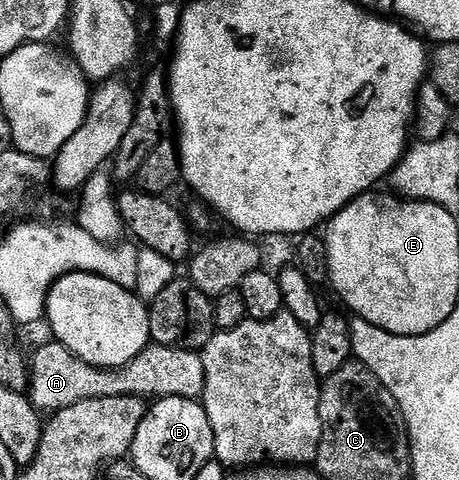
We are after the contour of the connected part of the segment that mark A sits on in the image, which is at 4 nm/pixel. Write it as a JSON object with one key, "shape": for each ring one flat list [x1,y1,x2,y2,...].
{"shape":[[48,340,30,358,27,395,41,412,70,408,82,400,106,396,134,396,145,400,162,398,199,399,204,392,206,370,203,357,197,351,149,344,134,360,114,370,100,370,74,356,60,342]]}

